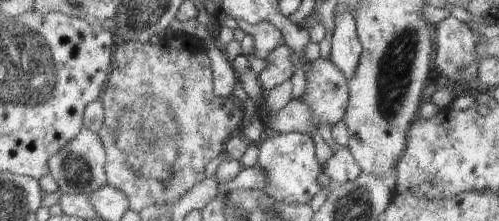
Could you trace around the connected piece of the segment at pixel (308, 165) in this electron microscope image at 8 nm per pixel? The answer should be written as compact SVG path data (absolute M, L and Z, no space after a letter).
M268 132L258 146L257 162L267 174L267 187L260 190L278 202L310 205L315 194L322 187L316 181L320 171L322 172L322 167L315 155L313 137L299 132Z

